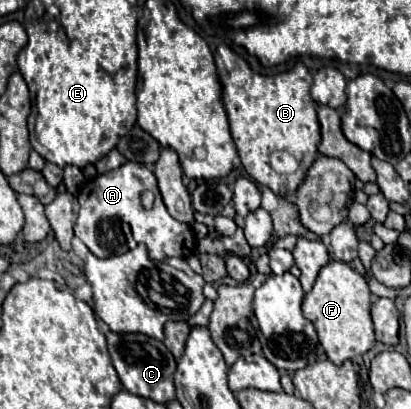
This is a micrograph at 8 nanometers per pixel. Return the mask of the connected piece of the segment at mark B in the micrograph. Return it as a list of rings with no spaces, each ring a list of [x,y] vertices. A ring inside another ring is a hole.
[[[219,45],[215,51],[217,77],[221,83],[221,99],[229,117],[231,135],[237,145],[243,169],[253,181],[269,187],[277,197],[287,201],[295,199],[299,185],[303,183],[309,167],[317,159],[317,147],[321,141],[317,103],[311,99],[313,77],[303,63],[297,63],[291,71],[279,75],[259,75],[235,55],[227,45]],[[275,151],[289,151],[299,161],[299,169],[293,175],[281,175],[273,171],[269,157]]]

